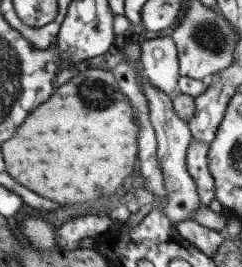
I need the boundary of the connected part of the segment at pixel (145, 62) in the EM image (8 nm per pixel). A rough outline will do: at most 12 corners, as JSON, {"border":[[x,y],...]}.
{"border":[[168,36],[140,43],[146,80],[172,96],[177,50]]}

